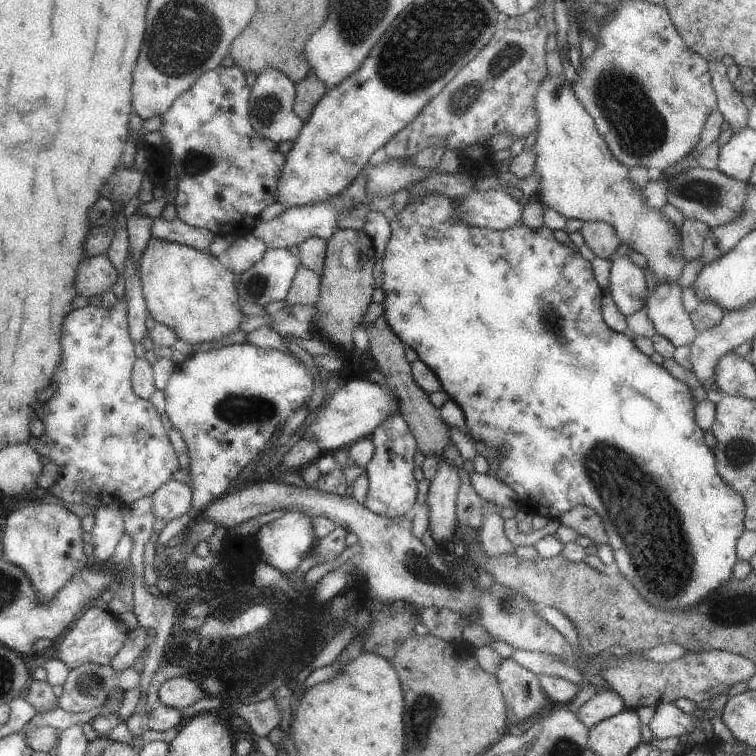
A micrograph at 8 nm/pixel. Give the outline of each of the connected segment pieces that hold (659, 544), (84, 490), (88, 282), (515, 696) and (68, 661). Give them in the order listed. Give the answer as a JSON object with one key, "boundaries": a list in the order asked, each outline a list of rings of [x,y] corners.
{"boundaries":[[[[431,193],[407,201],[401,212],[388,220],[390,233],[381,259],[380,288],[384,292],[381,316],[393,334],[432,370],[449,399],[458,404],[463,412],[464,432],[474,441],[503,454],[494,476],[515,492],[519,508],[525,508],[530,515],[539,513],[553,520],[558,520],[562,512],[577,505],[592,508],[603,523],[616,570],[631,582],[645,602],[661,610],[679,610],[701,602],[707,594],[732,578],[737,538],[744,532],[745,502],[723,482],[716,470],[713,452],[704,442],[703,430],[695,424],[693,412],[697,403],[691,390],[687,384],[670,376],[662,366],[653,364],[651,358],[642,354],[629,337],[614,332],[603,323],[599,307],[599,296],[602,296],[603,290],[593,278],[590,262],[578,252],[573,252],[571,246],[555,240],[551,229],[541,227],[531,230],[518,223],[500,231],[474,227],[454,218],[455,202],[456,198]]],[[[123,297],[119,301],[117,300],[111,310],[104,310],[100,306],[88,304],[85,307],[73,310],[65,318],[65,326],[61,328],[61,362],[57,366],[52,379],[52,382],[57,384],[57,391],[53,394],[53,397],[42,403],[42,406],[45,406],[49,413],[47,418],[43,420],[43,434],[41,438],[38,438],[35,448],[37,454],[45,455],[51,462],[58,464],[60,472],[55,482],[48,489],[51,495],[61,498],[63,502],[70,502],[71,504],[83,504],[84,502],[94,509],[109,505],[118,506],[121,509],[125,504],[134,503],[145,495],[151,494],[161,484],[171,479],[173,472],[180,471],[177,453],[163,430],[160,416],[155,412],[155,407],[148,400],[135,396],[131,390],[130,372],[135,361],[133,342],[130,339],[126,325],[126,304]]],[[[93,255],[85,257],[80,262],[73,286],[77,295],[90,298],[107,290],[111,291],[115,280],[117,280],[117,270],[106,255]]],[[[511,657],[502,659],[492,675],[498,682],[502,699],[511,708],[517,722],[541,712],[549,701],[541,690],[536,674]]],[[[97,607],[87,608],[71,626],[61,636],[52,655],[61,661],[69,670],[83,663],[95,663],[96,665],[109,665],[115,653],[124,643],[126,633],[117,627],[116,617],[107,610],[101,610]]]]}

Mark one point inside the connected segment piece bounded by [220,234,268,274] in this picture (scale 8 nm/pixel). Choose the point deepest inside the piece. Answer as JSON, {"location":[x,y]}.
{"location":[246,250]}

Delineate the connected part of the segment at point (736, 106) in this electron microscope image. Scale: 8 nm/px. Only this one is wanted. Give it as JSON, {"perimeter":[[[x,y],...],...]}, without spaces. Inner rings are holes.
{"perimeter":[[[707,59],[710,84],[716,99],[716,110],[729,123],[732,134],[746,128],[747,108],[741,102],[740,94],[726,76],[727,66],[716,59]]]}

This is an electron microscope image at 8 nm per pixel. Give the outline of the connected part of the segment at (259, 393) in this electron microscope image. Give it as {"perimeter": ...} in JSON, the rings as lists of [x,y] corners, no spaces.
{"perimeter":[[[236,343],[191,353],[185,360],[175,364],[167,384],[162,388],[165,400],[164,412],[171,426],[180,432],[182,442],[186,446],[191,500],[186,513],[169,521],[158,532],[156,546],[163,547],[170,538],[179,534],[206,505],[225,493],[227,486],[231,485],[243,467],[265,449],[265,444],[269,442],[273,430],[281,425],[295,409],[306,404],[312,392],[311,375],[295,356],[273,349],[262,349],[250,343]]]}

